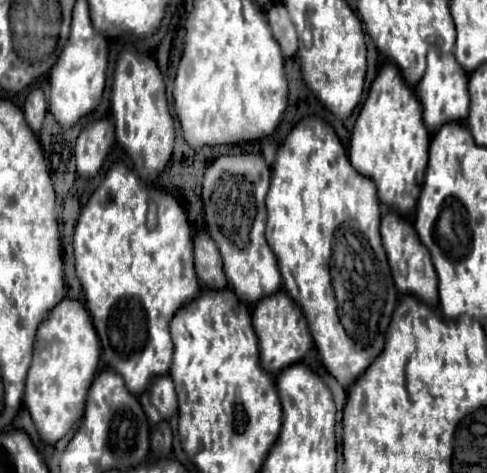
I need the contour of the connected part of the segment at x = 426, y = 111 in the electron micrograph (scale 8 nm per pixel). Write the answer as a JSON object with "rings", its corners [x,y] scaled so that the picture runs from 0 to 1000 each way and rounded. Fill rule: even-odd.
{"rings":[[[885,99],[877,112],[877,146],[869,167],[856,175],[852,192],[869,222],[869,252],[881,273],[897,273],[918,256],[955,256],[963,239],[963,154],[934,129],[930,112],[901,112]]]}

